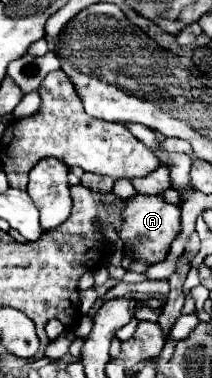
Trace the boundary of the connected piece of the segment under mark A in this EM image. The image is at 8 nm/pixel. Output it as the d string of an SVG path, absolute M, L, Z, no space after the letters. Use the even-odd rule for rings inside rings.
M135 194L127 200L127 206L121 214L121 218L125 220L125 224L119 228L119 238L123 242L131 242L135 244L135 254L137 260L147 262L147 264L155 264L165 260L171 242L177 238L181 226L181 210L175 204L169 204L167 200L163 200L163 194Z

